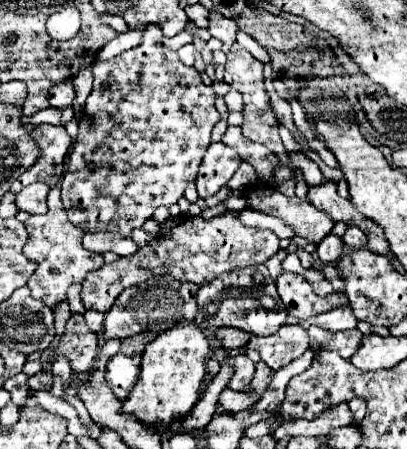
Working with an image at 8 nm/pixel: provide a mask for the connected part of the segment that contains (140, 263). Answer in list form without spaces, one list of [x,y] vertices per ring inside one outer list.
[[[224,213],[210,221],[206,221],[202,216],[185,217],[172,231],[158,237],[150,245],[140,247],[132,257],[122,257],[120,261],[104,265],[102,269],[86,275],[82,283],[82,301],[86,309],[106,313],[126,287],[160,275],[170,275],[178,281],[206,285],[226,271],[266,263],[280,249],[278,243],[280,239],[272,231],[246,227],[240,223],[236,213]]]

